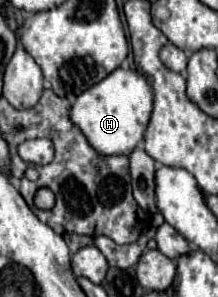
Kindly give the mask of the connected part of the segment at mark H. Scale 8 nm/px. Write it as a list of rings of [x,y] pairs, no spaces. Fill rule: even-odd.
[[[118,67],[106,79],[78,95],[70,119],[82,129],[88,143],[100,155],[130,155],[130,151],[144,139],[152,113],[152,99],[154,95],[144,75]]]

